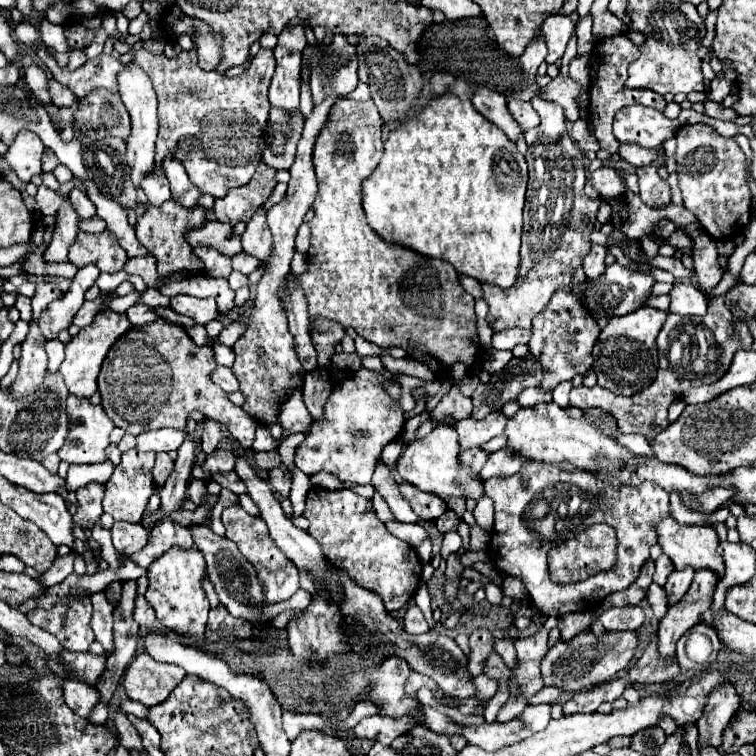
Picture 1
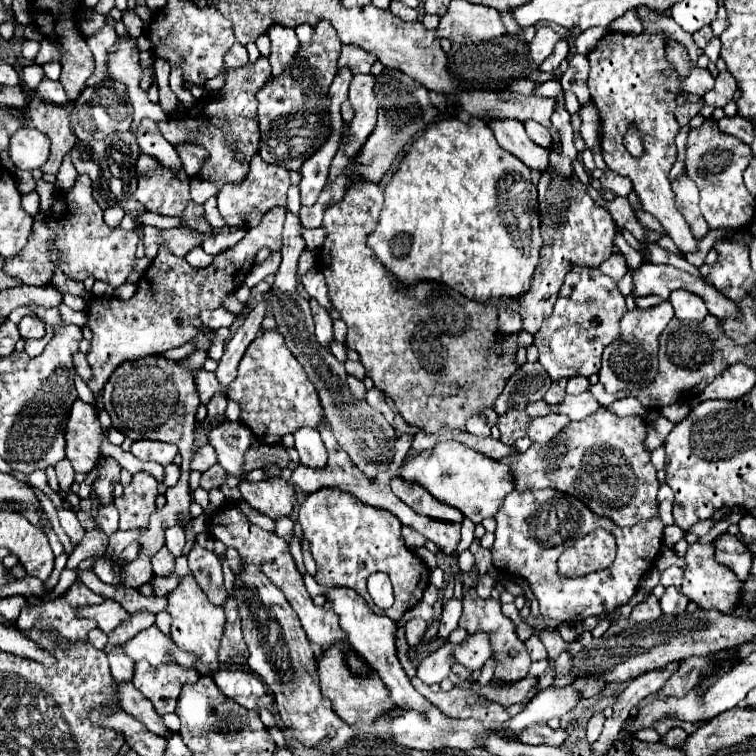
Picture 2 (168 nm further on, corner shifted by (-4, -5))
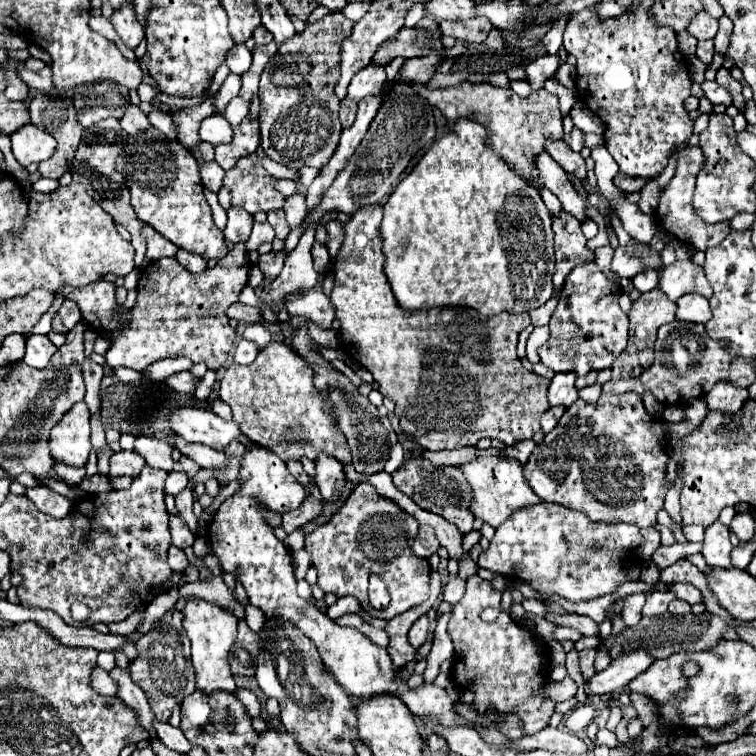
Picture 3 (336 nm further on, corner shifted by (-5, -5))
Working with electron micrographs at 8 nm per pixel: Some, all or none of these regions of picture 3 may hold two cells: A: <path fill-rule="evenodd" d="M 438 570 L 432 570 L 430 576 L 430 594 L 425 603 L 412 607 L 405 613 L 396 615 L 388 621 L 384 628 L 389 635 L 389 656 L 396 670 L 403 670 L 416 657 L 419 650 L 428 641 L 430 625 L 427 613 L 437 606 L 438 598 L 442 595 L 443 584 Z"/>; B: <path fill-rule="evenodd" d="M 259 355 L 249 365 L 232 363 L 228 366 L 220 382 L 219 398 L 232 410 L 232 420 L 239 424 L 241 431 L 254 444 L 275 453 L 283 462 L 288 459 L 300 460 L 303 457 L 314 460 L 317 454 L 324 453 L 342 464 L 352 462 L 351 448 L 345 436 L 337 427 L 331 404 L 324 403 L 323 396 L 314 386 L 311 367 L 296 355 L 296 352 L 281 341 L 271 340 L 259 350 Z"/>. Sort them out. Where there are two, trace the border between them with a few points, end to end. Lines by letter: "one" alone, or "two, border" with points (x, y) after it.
A: two, border (425, 614), (410, 627), (407, 634), (408, 642), (416, 649)
B: one

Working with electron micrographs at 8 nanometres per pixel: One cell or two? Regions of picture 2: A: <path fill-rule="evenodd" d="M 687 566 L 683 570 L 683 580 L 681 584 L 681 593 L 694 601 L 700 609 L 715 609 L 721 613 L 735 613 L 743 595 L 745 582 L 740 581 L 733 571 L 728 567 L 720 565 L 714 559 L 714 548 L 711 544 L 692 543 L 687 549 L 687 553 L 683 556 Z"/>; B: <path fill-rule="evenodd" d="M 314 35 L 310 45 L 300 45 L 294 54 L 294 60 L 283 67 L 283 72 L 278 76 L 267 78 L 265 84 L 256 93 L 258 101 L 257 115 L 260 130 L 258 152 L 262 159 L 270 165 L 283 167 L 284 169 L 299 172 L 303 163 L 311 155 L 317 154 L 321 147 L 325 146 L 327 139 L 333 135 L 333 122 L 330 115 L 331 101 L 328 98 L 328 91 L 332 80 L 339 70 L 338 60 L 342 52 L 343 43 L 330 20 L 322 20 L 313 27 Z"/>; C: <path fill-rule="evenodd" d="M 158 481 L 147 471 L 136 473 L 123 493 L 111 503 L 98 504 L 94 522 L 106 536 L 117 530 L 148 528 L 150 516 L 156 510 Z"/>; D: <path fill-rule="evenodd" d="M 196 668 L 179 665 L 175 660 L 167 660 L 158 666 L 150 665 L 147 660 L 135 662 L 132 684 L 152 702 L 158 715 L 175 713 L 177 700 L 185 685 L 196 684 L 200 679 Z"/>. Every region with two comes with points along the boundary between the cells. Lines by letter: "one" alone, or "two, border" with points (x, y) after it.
A: one
B: one
C: two, border (113, 501), (114, 507), (119, 514), (118, 522), (120, 528)
D: one

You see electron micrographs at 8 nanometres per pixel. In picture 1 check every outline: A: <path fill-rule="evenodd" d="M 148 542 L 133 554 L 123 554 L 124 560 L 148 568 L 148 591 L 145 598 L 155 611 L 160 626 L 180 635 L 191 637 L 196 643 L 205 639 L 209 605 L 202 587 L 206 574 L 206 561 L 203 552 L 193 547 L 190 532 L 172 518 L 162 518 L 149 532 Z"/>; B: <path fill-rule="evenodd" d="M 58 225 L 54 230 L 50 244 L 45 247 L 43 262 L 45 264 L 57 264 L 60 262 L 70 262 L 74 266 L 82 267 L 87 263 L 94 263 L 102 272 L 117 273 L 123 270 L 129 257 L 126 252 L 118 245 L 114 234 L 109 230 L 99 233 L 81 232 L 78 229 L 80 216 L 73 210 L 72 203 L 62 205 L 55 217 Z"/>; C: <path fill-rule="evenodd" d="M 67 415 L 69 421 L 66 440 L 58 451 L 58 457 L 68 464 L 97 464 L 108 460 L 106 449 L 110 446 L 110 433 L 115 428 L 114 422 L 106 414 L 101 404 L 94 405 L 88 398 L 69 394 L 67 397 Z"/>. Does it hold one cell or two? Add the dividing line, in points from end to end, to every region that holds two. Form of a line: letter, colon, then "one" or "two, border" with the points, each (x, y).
A: two, border (192, 547), (172, 545), (164, 550), (149, 567)
B: two, border (79, 231), (69, 247), (69, 260)
C: one

